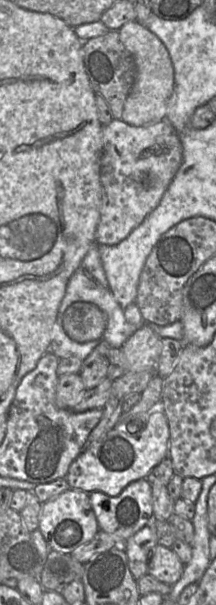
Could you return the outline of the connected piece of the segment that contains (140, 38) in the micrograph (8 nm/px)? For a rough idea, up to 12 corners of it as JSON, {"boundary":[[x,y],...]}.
{"boundary":[[138,21],[120,41],[137,70],[120,119],[164,120],[175,85],[168,50]]}

